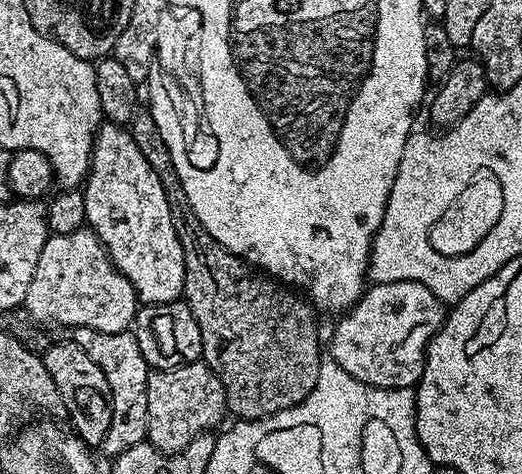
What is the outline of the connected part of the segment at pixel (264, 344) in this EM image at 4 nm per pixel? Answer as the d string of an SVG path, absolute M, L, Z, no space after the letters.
M139 112L128 123L129 135L135 140L139 152L143 152L147 164L155 168L155 176L159 176L159 184L163 184L163 192L167 192L167 208L171 208L171 224L175 224L175 232L183 248L185 261L185 292L183 301L191 308L195 320L199 324L199 332L203 336L201 358L219 376L225 389L225 405L230 415L241 420L266 418L275 412L283 412L303 400L315 388L315 380L319 380L319 368L323 361L323 342L317 339L317 318L314 307L296 289L290 288L268 274L254 268L244 258L237 258L223 248L203 228L199 216L191 208L187 200L187 192L183 192L183 184L179 180L179 172L175 172L175 164L171 160L171 152L167 144L163 144L163 136L159 128L155 128L155 120L148 112Z

